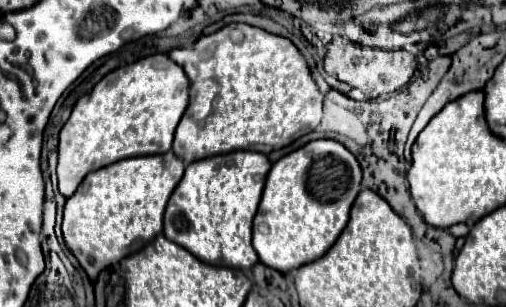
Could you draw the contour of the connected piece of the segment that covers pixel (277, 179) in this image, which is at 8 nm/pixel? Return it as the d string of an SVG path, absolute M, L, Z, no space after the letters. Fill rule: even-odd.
M332 139L310 141L302 149L278 159L268 171L262 201L253 220L252 245L260 257L260 263L280 273L288 273L310 261L316 261L316 257L322 257L348 223L350 207L360 193L360 179L362 171L356 157L342 143Z

